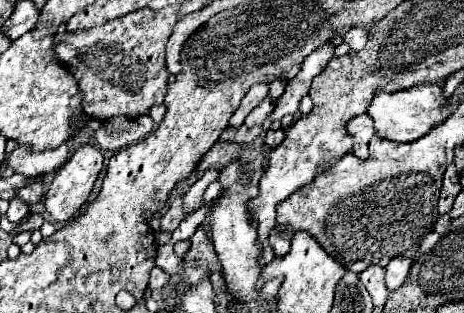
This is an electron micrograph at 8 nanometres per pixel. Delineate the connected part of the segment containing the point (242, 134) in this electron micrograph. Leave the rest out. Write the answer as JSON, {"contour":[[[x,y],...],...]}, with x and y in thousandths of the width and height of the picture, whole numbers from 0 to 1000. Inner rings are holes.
{"contour":[[[573,393],[569,399],[560,399],[560,406],[543,406],[543,412],[526,412],[526,399],[522,406],[513,406],[513,412],[487,412],[478,431],[474,431],[474,450],[500,450],[500,457],[539,457],[552,431],[560,438],[565,425],[573,419]]]}

